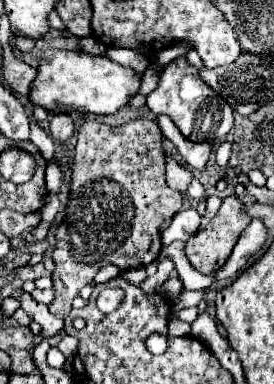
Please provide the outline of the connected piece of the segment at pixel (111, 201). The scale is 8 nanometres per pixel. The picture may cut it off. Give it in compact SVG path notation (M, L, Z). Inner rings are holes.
M134 118L122 126L108 126L108 124L102 124L102 122L84 122L80 132L78 132L78 144L76 144L76 154L74 154L74 162L72 162L72 182L70 182L70 194L68 194L68 202L66 202L66 214L62 218L62 222L58 224L56 228L56 246L54 246L54 262L56 262L56 270L52 274L52 280L54 280L54 286L56 286L56 298L54 302L50 304L50 313L54 316L60 316L68 314L70 308L72 308L72 300L78 296L78 290L74 286L86 286L86 284L92 284L96 272L106 266L106 264L114 264L118 266L120 270L132 270L132 268L140 268L140 266L148 266L150 262L154 262L162 250L162 240L160 240L160 224L168 218L172 218L176 212L180 212L182 208L182 194L172 190L168 184L166 184L166 160L164 160L164 152L162 152L162 130L158 126L158 122L154 120L146 120L146 118Z

